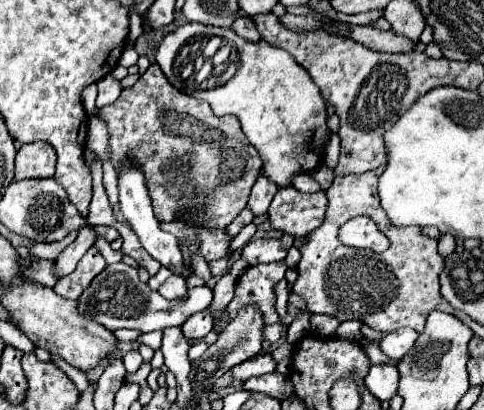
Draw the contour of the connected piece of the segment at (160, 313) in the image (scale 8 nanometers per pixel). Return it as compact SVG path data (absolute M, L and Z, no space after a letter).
M113 263L107 265L93 281L91 285L81 293L77 299L77 311L91 321L101 323L109 331L117 329L139 329L139 331L155 331L169 325L183 325L189 315L207 309L207 305L213 299L213 291L209 287L195 287L189 289L189 297L185 301L165 301L165 303L153 303L153 297L161 297L157 291L151 291L149 285L139 281L137 269L127 263Z

